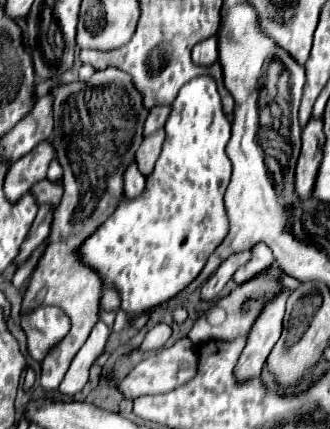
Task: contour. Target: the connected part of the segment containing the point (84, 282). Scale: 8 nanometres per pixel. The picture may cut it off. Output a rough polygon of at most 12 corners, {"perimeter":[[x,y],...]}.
{"perimeter":[[127,73],[55,91],[63,199],[23,309],[61,307],[55,391],[99,321],[77,249],[123,197],[149,109]]}

